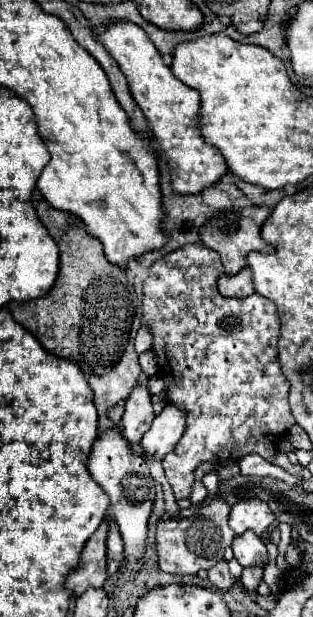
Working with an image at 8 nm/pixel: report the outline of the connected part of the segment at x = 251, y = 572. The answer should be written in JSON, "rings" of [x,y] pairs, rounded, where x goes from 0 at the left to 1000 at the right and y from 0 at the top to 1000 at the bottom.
{"rings":[[[815,917],[815,921],[776,921],[776,930],[770,930],[770,947],[776,953],[789,956],[789,963],[821,972],[821,950],[834,947],[840,940],[840,921]]]}

